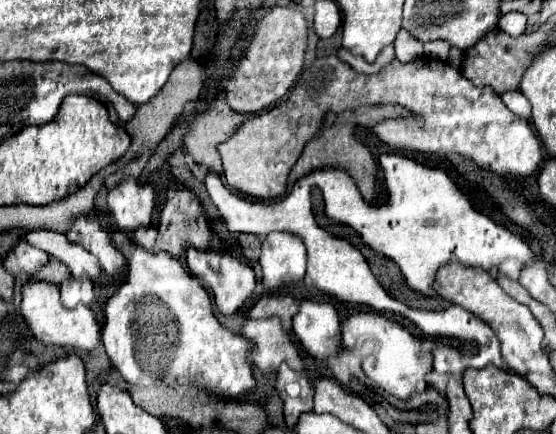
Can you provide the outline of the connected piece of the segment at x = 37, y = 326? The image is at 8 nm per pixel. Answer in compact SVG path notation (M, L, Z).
M28 280L22 286L22 304L20 304L22 316L30 324L32 334L36 340L42 344L56 344L56 346L72 346L76 350L92 352L98 342L100 342L100 326L92 314L90 308L84 304L66 310L62 300L60 300L60 288L50 282L40 282L40 280Z

